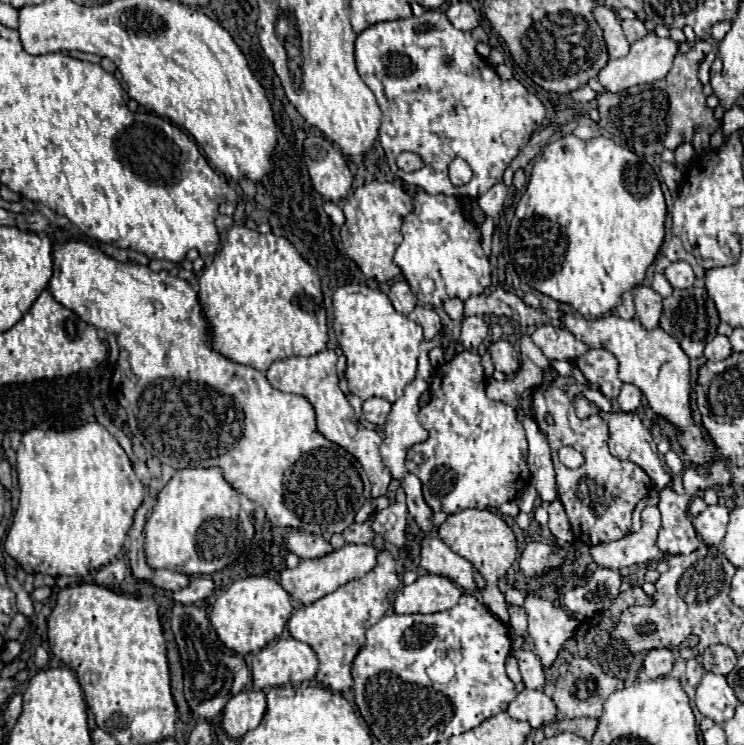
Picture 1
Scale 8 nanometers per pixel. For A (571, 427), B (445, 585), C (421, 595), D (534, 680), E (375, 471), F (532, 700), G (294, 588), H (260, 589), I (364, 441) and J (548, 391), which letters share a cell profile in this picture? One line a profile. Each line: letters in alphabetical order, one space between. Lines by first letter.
A J
B C
D
E I
F
G
H

